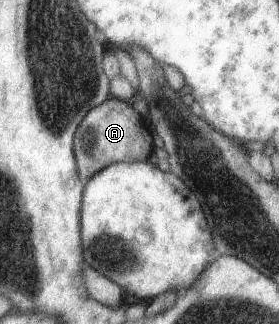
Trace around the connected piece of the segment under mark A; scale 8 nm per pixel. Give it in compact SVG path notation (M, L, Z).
M112 96L94 107L78 127L73 144L78 176L86 183L92 175L111 164L147 161L154 152L153 137L154 132L149 124L131 105Z

